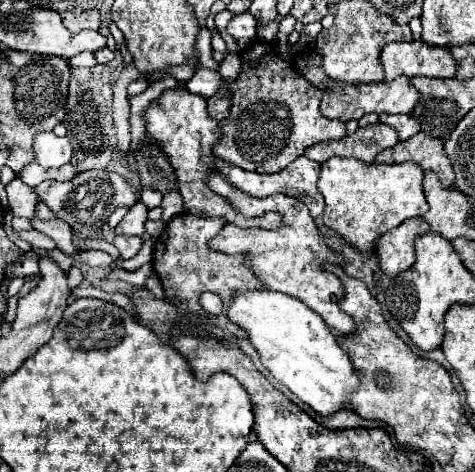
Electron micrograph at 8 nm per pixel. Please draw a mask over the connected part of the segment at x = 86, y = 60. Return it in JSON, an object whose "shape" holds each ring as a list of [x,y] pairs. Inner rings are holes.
{"shape":[[[91,52],[77,54],[73,60],[69,60],[69,66],[71,68],[75,68],[75,66],[95,66],[95,64],[97,64],[97,58]]]}

